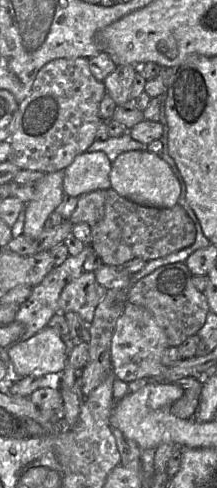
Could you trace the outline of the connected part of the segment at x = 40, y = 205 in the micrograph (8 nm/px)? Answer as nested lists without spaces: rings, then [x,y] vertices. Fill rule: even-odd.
[[[64,170],[46,173],[34,186],[35,196],[25,205],[23,235],[37,239],[48,216],[62,202]]]

